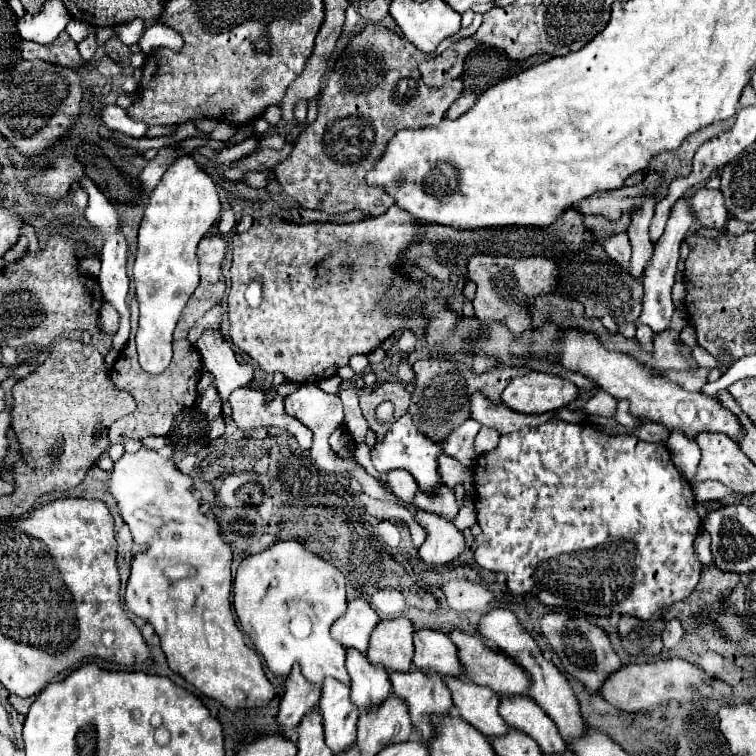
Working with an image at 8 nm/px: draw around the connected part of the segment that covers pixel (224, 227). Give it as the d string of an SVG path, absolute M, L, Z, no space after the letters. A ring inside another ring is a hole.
M226 210L226 212L222 214L220 222L218 222L218 230L220 230L222 234L228 234L234 226L236 226L236 214L234 214L234 210Z

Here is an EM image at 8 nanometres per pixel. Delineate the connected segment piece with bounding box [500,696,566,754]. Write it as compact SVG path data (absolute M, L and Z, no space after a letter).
M500 696L500 716L508 720L508 726L532 736L544 754L560 754L566 750L556 724L532 698Z

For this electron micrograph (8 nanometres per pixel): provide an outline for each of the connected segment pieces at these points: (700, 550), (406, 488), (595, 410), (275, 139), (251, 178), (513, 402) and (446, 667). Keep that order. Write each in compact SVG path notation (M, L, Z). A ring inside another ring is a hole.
M704 528L698 530L698 536L694 540L694 548L696 548L696 554L698 554L698 560L702 564L712 564L712 554L710 554L710 536Z
M392 470L384 476L384 482L388 484L388 488L402 500L410 502L418 490L418 484L414 480L414 476L410 472L404 470Z
M598 390L596 396L592 396L584 408L586 414L596 414L596 416L604 416L604 418L614 418L616 414L616 400L612 400L610 394L606 394L604 390Z
M268 134L260 140L260 148L272 148L272 150L280 150L284 146L284 138L280 134Z
M268 170L268 172L250 172L250 174L246 174L244 182L252 188L266 188L266 184L272 176L274 176L272 170Z
M532 370L530 374L516 376L502 392L502 402L524 414L544 414L578 398L578 388L556 374Z
M422 628L414 632L414 666L442 676L462 676L462 666L454 642L438 630Z

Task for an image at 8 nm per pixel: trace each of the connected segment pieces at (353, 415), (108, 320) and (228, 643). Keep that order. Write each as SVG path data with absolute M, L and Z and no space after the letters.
M346 388L346 416L344 416L344 430L352 438L354 444L364 442L364 436L370 432L370 426L358 406L358 392L356 388Z
M104 302L100 308L100 330L104 334L114 334L118 330L118 322L120 322L120 314L116 312L116 308Z
M140 448L136 454L124 454L116 464L114 464L114 472L110 474L110 484L108 484L108 492L118 500L118 508L120 508L120 514L124 518L124 522L130 526L132 530L132 536L134 536L134 560L132 560L132 574L130 574L130 580L128 580L128 586L126 586L126 594L124 594L124 602L128 606L130 612L134 612L136 616L144 618L146 622L150 622L156 630L156 634L160 636L160 642L162 642L162 650L168 658L168 664L174 672L182 674L190 684L194 684L200 692L204 692L206 696L222 702L226 708L258 708L258 706L264 706L268 700L274 698L274 688L272 684L268 682L266 674L264 674L264 668L262 668L262 662L260 662L260 656L250 650L244 642L244 634L238 630L236 622L234 622L234 616L232 616L232 610L230 610L230 590L232 590L232 572L230 572L230 562L232 562L232 550L230 546L222 540L222 534L220 534L220 524L218 520L214 518L208 518L206 514L200 512L200 500L192 496L192 486L184 486L186 478L184 474L176 472L164 472L164 466L162 466L162 456L158 456L154 450L146 450L146 448Z

